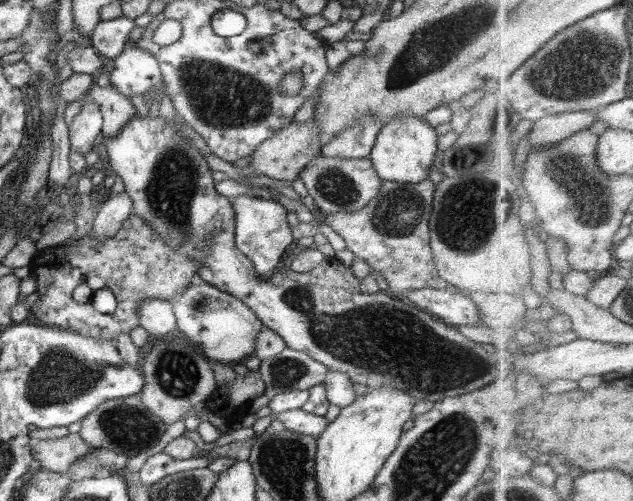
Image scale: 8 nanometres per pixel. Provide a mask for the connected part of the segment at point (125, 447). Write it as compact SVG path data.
M130 396L105 401L81 421L78 434L90 447L107 448L128 455L130 459L134 455L151 450L151 447L159 443L165 430L163 421L149 412L139 396Z

